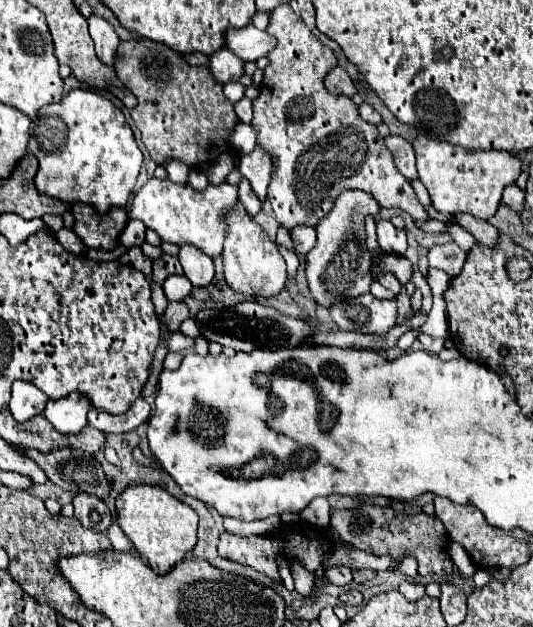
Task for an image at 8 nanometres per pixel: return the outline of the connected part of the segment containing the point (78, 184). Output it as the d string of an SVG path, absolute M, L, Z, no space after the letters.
M70 90L62 102L42 106L32 120L28 152L38 158L38 172L34 184L38 192L64 200L68 204L90 204L96 212L108 212L112 206L126 206L128 198L136 186L136 178L142 166L142 152L134 140L130 126L126 124L124 114L104 96L92 90Z

